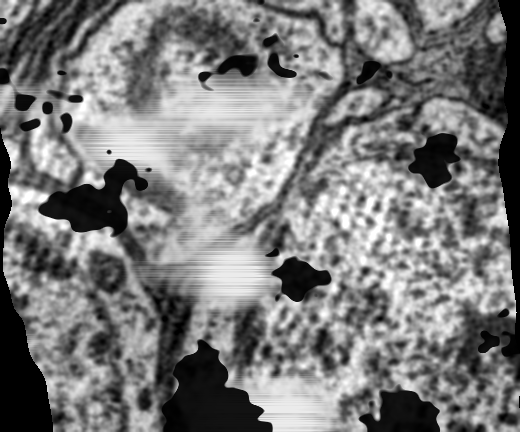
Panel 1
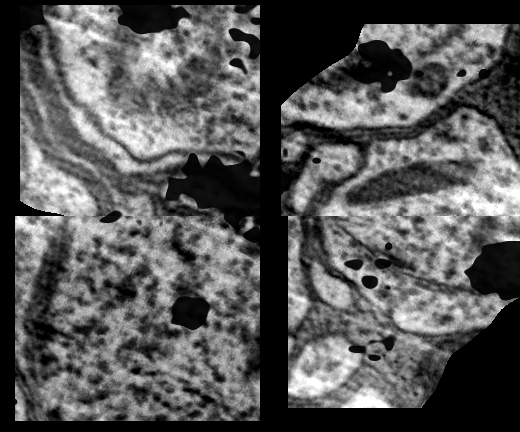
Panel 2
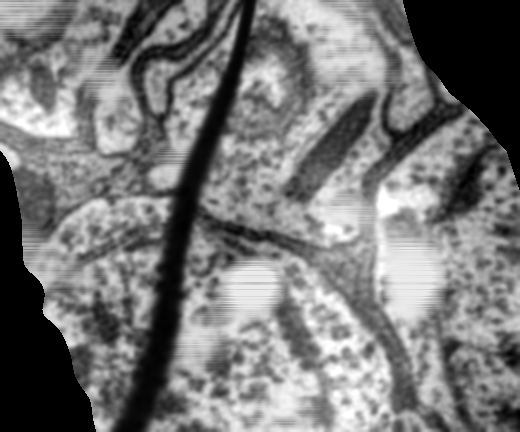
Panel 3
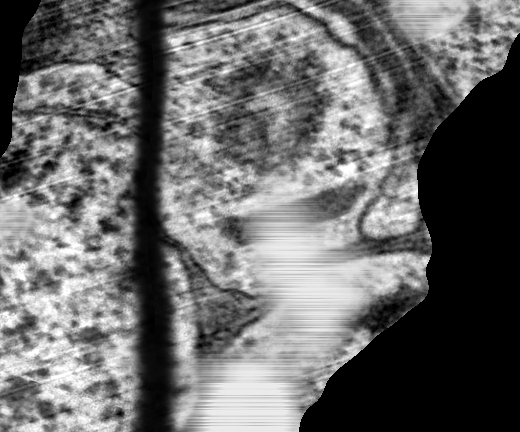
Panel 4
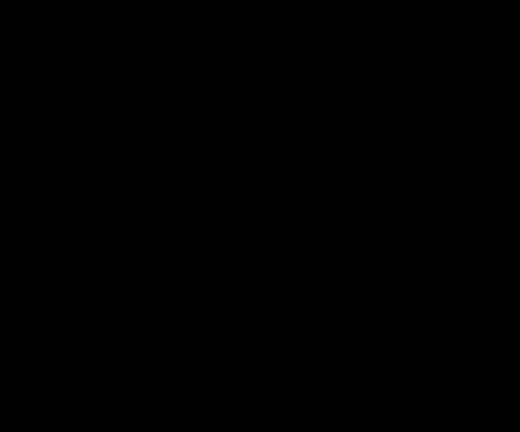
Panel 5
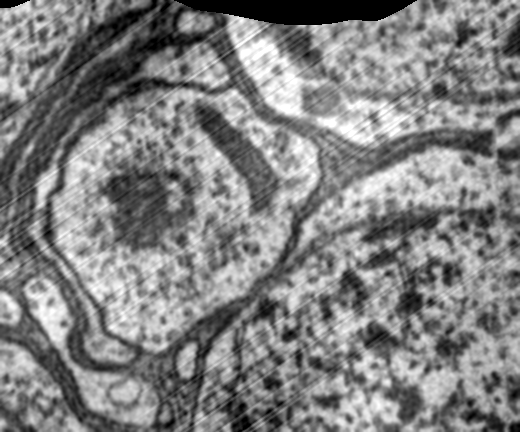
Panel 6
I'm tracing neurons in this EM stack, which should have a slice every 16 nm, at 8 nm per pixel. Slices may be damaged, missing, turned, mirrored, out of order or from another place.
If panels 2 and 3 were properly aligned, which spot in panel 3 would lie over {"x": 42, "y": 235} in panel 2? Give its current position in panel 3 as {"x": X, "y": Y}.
{"x": 326, "y": 348}

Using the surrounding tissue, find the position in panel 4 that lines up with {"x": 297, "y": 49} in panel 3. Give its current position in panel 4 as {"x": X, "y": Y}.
{"x": 319, "y": 99}

